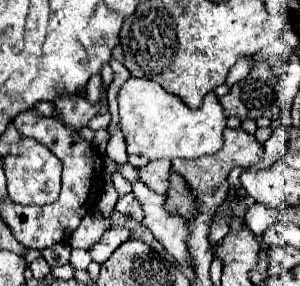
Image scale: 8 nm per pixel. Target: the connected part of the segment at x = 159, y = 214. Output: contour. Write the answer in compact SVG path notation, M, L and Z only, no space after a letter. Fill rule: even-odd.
M142 181L134 183L132 189L136 199L142 203L144 223L150 227L154 237L178 263L192 265L192 259L188 255L188 221L180 219L180 215L168 215L168 211L164 211L166 197L156 195L156 191L146 187Z

